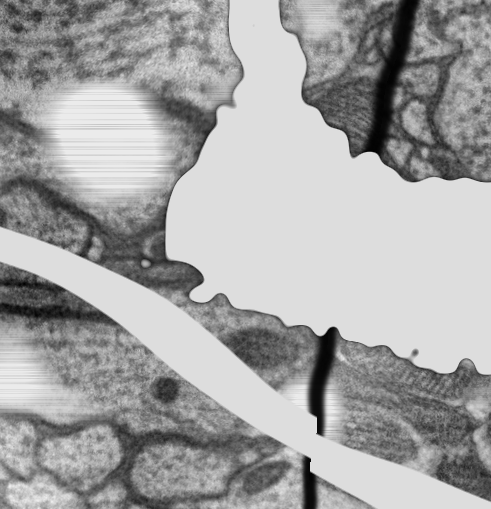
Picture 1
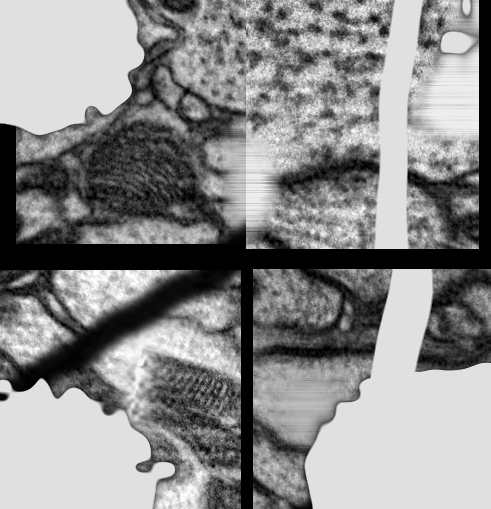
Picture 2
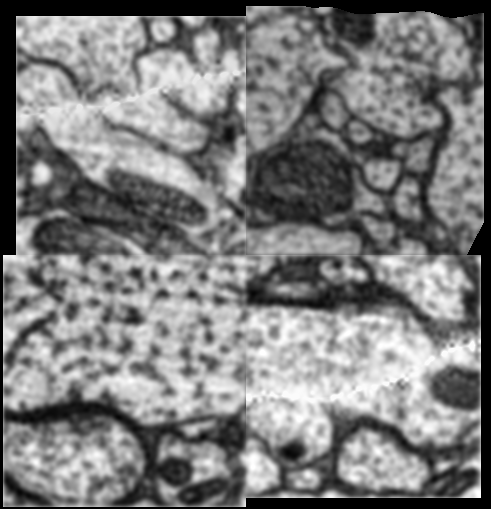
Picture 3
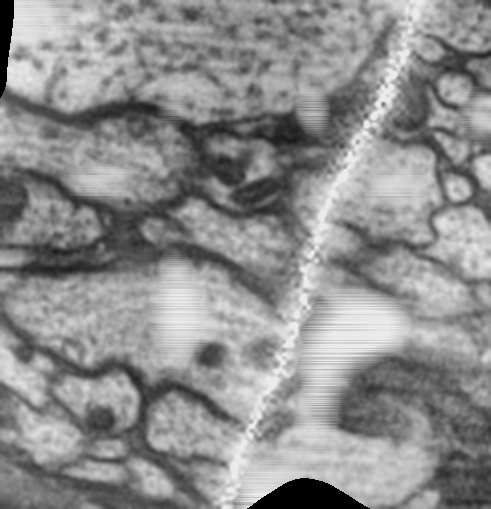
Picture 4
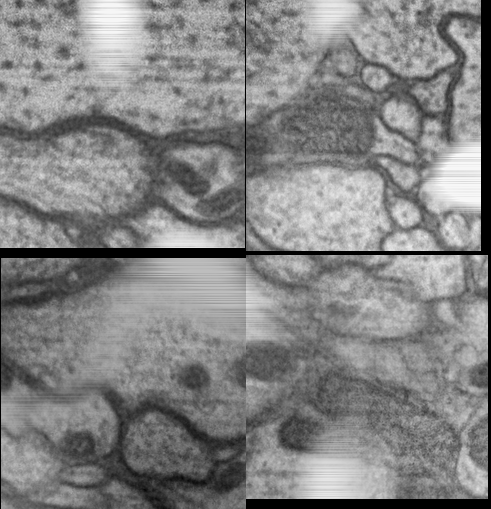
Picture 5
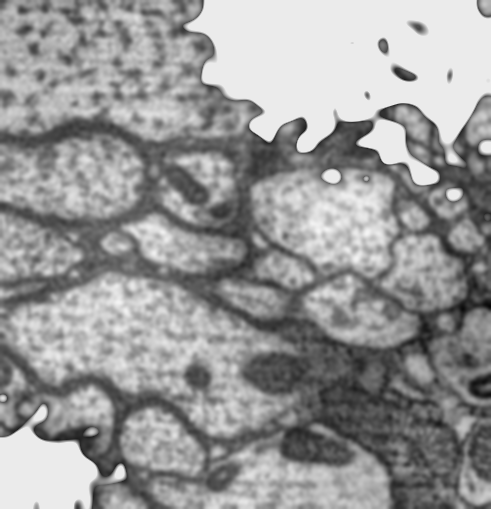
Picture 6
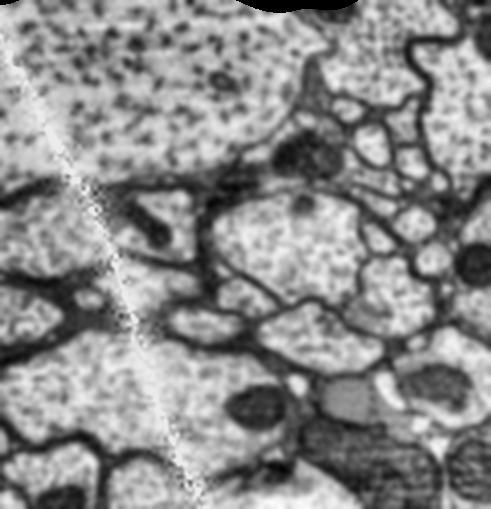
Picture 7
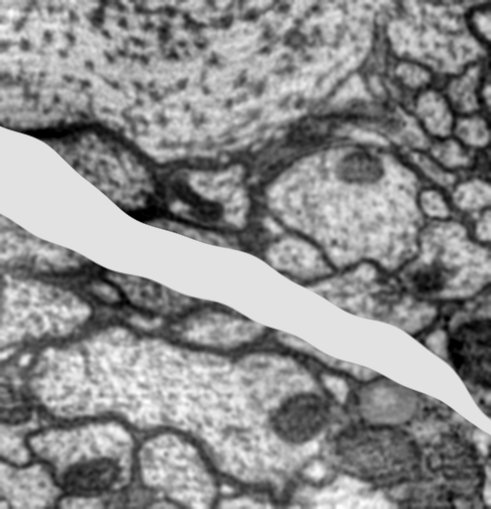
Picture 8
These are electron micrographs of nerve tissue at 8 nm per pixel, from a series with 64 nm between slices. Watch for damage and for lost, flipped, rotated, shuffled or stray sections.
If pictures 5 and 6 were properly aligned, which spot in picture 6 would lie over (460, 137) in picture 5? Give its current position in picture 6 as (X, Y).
(470, 141)

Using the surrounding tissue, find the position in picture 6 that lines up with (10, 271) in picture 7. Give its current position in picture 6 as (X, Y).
(35, 207)

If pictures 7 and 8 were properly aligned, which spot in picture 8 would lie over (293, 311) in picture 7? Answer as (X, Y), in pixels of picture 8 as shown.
(353, 275)

